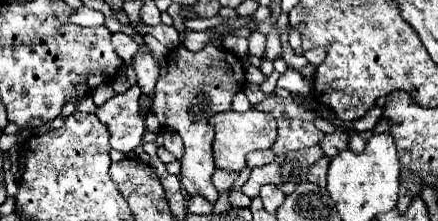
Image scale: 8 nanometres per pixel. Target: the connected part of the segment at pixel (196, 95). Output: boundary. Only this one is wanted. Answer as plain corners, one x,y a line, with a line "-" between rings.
217,35
207,43
207,47
199,53
189,53
185,47
177,47
169,53
167,75
157,79
155,85
155,105
153,111
161,123
161,127
177,131
185,143
185,155
181,159
181,185
189,195
203,195
213,205
219,197
213,187
211,175
215,171
213,163
213,127
207,119
219,111
231,109
231,99
245,87
245,71
243,63
233,53
225,53
221,47
213,45
219,39

